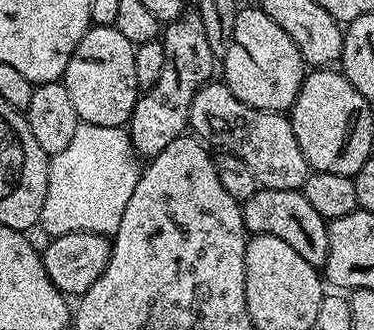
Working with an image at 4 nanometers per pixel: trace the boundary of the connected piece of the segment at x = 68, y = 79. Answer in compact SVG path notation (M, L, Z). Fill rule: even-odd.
M91 26L84 33L80 45L72 53L72 57L66 66L64 82L68 89L68 97L72 97L72 105L76 109L79 120L92 125L112 125L120 127L130 122L130 114L136 105L140 88L136 81L136 57L134 56L135 44L124 37L115 27Z

